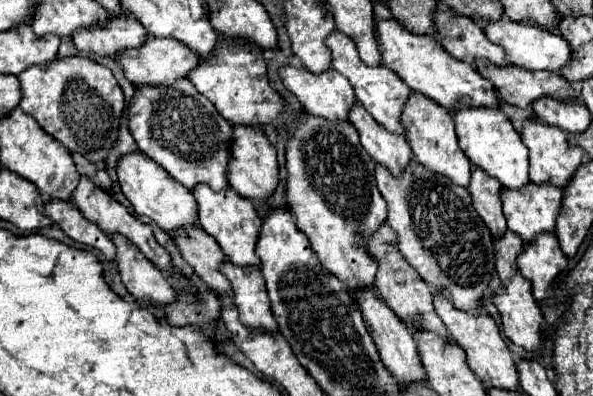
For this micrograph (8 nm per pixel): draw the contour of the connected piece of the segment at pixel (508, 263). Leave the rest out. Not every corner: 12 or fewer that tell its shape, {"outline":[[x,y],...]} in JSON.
{"outline":[[512,231],[496,241],[496,271],[502,283],[518,273],[524,241]]}

